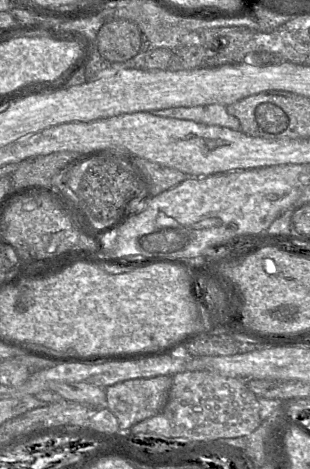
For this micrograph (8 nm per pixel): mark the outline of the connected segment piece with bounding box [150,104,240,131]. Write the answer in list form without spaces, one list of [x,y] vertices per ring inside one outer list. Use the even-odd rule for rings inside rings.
[[[221,104],[198,105],[192,107],[172,107],[150,111],[155,116],[189,120],[200,124],[215,125],[240,131],[239,120],[230,115]]]

